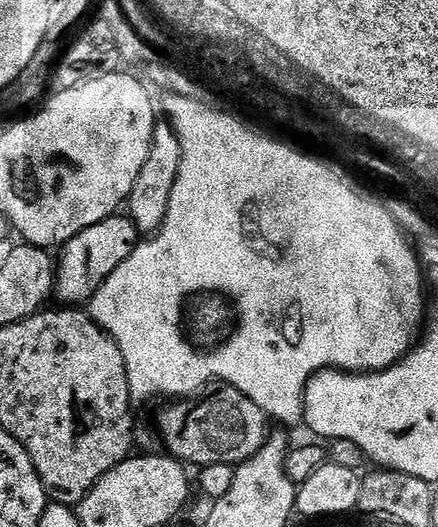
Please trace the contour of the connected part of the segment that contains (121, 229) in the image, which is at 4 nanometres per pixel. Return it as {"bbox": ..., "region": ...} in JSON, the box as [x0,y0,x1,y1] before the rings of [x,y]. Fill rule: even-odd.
{"bbox":[54,213,142,305],"region":[[[117,213],[98,225],[82,229],[73,239],[63,244],[64,256],[59,256],[56,268],[54,299],[60,305],[84,305],[98,293],[100,286],[132,253],[142,240],[142,233],[127,214]]]}

